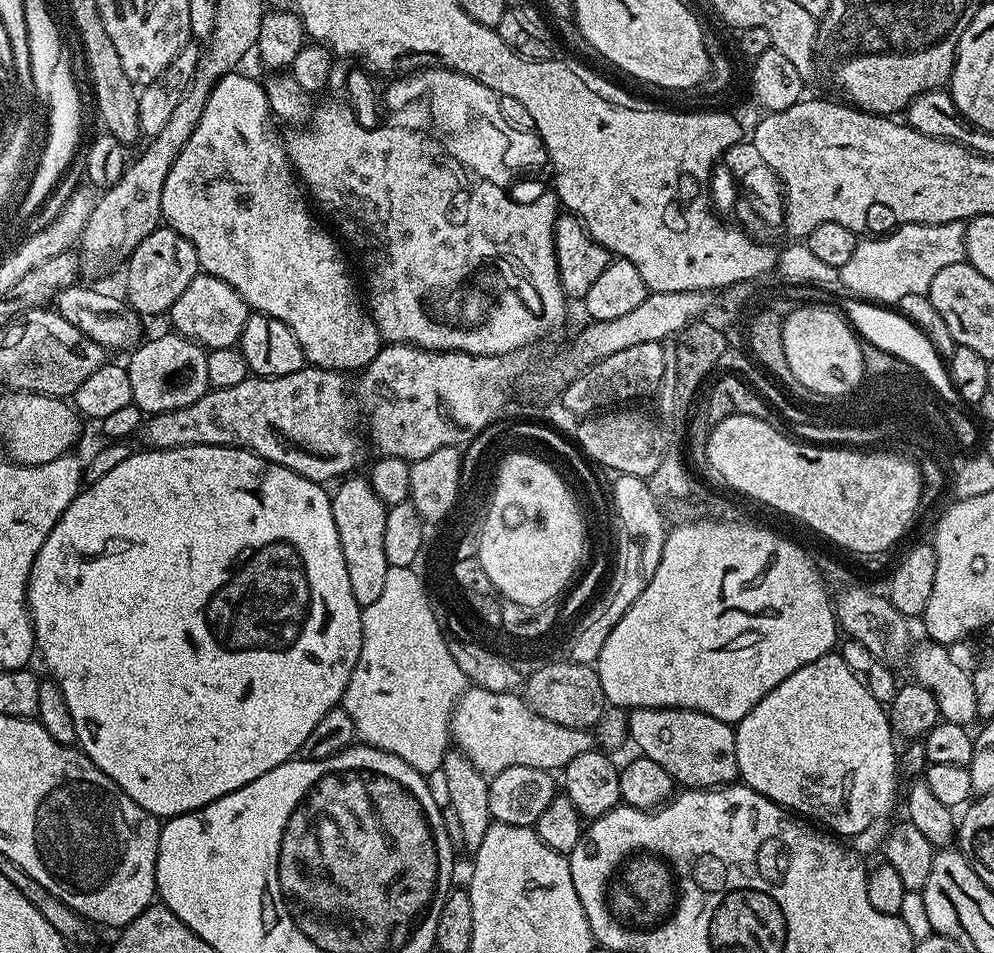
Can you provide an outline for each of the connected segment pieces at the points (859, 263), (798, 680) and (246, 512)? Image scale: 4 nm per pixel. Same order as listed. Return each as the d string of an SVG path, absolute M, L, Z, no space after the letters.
M961 221L946 222L945 224L901 224L893 227L889 236L880 236L877 240L861 239L856 245L854 254L846 261L846 266L840 269L839 287L845 288L853 297L863 301L875 302L883 306L899 305L906 294L927 294L930 282L946 266L965 263L964 230Z
M839 654L823 656L798 670L794 670L794 674L790 674L790 678L786 678L786 682L778 682L778 686L774 686L774 690L770 690L770 694L766 694L766 698L762 698L762 702L758 702L758 706L754 706L754 710L750 710L750 714L746 714L746 718L739 720L734 727L736 749L738 750L739 779L758 794L770 798L793 814L799 814L801 817L823 826L829 833L835 834L837 837L848 838L844 836L862 835L871 824L878 823L891 810L892 803L896 800L898 746L896 748L897 741L894 739L892 724L888 720L885 705L880 704L878 698L874 698L874 694L870 694L870 690L866 690L866 686L862 686L862 682L858 682L858 678L854 678L850 666L846 666L846 662Z
M194 446L194 447L193 447L193 448L157 448L157 449L155 449L155 450L143 450L143 451L144 451L144 452L136 452L136 451L133 451L133 452L132 452L132 453L131 453L131 454L130 454L130 455L129 455L129 456L128 456L128 457L127 457L127 458L126 458L126 462L122 462L122 463L120 463L120 464L119 464L119 465L118 465L118 466L114 466L114 470L110 470L110 474L102 474L102 478L98 478L98 482L94 482L94 483L93 483L93 484L88 484L88 485L87 485L87 486L84 486L84 487L81 487L81 489L80 489L80 492L79 492L79 493L78 493L78 495L76 495L76 497L75 497L75 498L74 498L74 502L70 502L70 506L66 506L66 510L65 510L65 511L64 511L64 513L63 513L63 514L62 514L62 518L61 518L61 519L60 519L60 520L59 520L59 521L58 521L58 522L57 522L57 523L56 523L56 525L55 525L55 526L54 526L54 530L50 530L50 534L46 534L46 542L42 542L42 550L38 550L38 558L34 558L34 566L33 566L33 567L32 567L32 569L31 569L31 570L30 570L30 578L29 578L29 579L28 579L28 613L29 613L29 614L30 614L30 615L32 615L32 629L33 629L33 630L34 630L34 634L35 634L35 635L36 635L36 652L37 652L37 653L38 653L38 656L39 656L39 659L40 659L40 656L41 656L41 658L42 658L42 659L44 659L44 664L45 664L45 666L46 666L46 667L48 667L48 672L47 672L47 675L48 675L48 676L49 676L49 677L51 677L51 679L53 679L53 680L55 680L55 682L56 682L56 685L57 685L57 686L59 686L59 688L60 688L60 689L61 689L61 690L62 690L62 694L66 694L66 706L70 706L70 718L74 718L74 730L75 730L75 731L76 731L76 744L77 744L77 745L79 745L79 747L80 747L80 748L81 748L81 749L82 749L82 751L84 751L84 752L85 752L85 754L87 754L87 756L89 756L89 758L90 758L90 759L91 759L91 760L92 760L92 761L93 761L93 762L94 762L94 766L98 766L98 770L102 770L102 774L106 774L106 775L107 775L107 776L109 776L109 778L110 778L110 779L111 779L111 780L112 780L112 781L113 781L113 782L115 782L115 784L116 784L116 785L118 785L118 786L119 786L119 787L120 787L120 789L122 789L122 790L123 790L123 792L125 792L125 794L126 794L126 795L128 795L128 797L130 797L130 799L131 799L131 800L133 800L133 801L134 801L134 802L138 802L138 806L142 806L142 807L143 807L143 808L144 808L144 809L145 809L145 810L146 810L146 811L147 811L147 812L149 812L149 813L150 813L150 815L151 815L151 816L155 816L155 817L157 817L157 818L167 818L167 817L170 817L170 816L181 816L181 815L182 815L182 814L186 814L186 813L187 813L187 812L196 812L196 811L198 811L198 810L199 810L199 808L204 808L204 807L206 807L206 806L207 806L207 805L208 805L208 804L209 804L209 803L210 803L210 802L214 802L214 801L215 801L215 800L217 800L217 799L218 799L218 798L222 798L222 797L223 797L223 796L225 796L225 795L226 795L226 794L230 794L230 793L231 793L231 792L233 792L233 791L234 791L234 790L238 790L238 789L239 789L239 788L241 788L241 787L242 787L242 786L246 786L246 785L247 785L247 784L249 784L249 783L250 783L250 782L254 782L254 778L262 778L262 774L266 774L266 770L274 770L274 766L282 766L282 765L283 765L283 764L284 764L284 763L286 763L286 761L287 761L287 760L290 760L290 759L293 759L293 757L295 757L295 756L296 756L296 755L297 755L297 753L299 753L299 750L300 750L300 747L301 747L301 746L302 746L302 742L306 742L306 737L308 737L308 736L309 736L309 735L310 735L310 733L312 733L312 732L313 732L313 730L314 730L314 726L318 726L318 722L322 722L322 718L326 718L326 714L327 714L327 713L328 713L328 711L330 711L330 710L331 710L331 708L335 708L335 707L337 707L337 705L339 705L339 704L340 704L340 703L341 703L341 701L343 701L343 699L344 699L344 691L345 691L345 690L346 690L346 686L347 686L347 685L348 685L348 683L349 683L349 682L350 682L350 674L354 674L354 666L355 666L355 665L356 665L356 663L357 663L357 662L358 662L358 654L359 654L359 653L360 653L360 651L361 651L361 650L362 650L362 618L361 618L361 617L360 617L360 613L361 613L361 611L362 611L362 609L361 609L361 606L360 606L360 604L359 604L359 603L358 603L358 602L354 602L354 593L353 593L353 592L351 592L351 590L350 590L350 574L346 574L346 558L342 558L342 542L338 542L338 526L334 526L334 514L333 514L333 513L332 513L332 498L331 498L331 495L329 495L329 493L328 493L328 492L327 492L327 491L326 491L326 492L325 492L325 493L324 493L324 492L323 492L323 490L322 490L322 489L320 489L320 488L323 488L323 487L321 487L321 485L320 485L320 484L319 484L319 483L317 483L317 481L314 481L314 480L308 480L308 479L307 479L307 478L306 478L306 477L304 477L304 476L300 476L300 475L299 475L299 474L297 474L297 472L295 472L295 471L294 471L294 470L290 470L290 469L289 469L289 468L287 468L287 467L286 467L286 466L282 466L282 465L281 465L281 464L271 464L271 463L270 463L270 462L269 462L269 460L263 460L263 458L262 458L262 457L260 457L260 456L258 456L258 455L256 455L256 453L255 453L255 452L253 452L253 451L251 451L251 450L249 450L249 449L246 449L246 448L223 448L223 447L222 447L222 446Z

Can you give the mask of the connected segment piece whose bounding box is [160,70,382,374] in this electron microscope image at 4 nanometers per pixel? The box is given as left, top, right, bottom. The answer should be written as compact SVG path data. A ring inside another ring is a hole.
M240 70L227 72L216 83L210 98L206 98L206 110L202 110L202 118L198 122L198 126L194 126L194 134L190 134L186 146L178 154L178 158L174 158L174 166L170 166L170 174L166 174L166 186L162 186L162 210L160 214L163 223L167 227L173 228L178 234L182 234L182 238L186 238L192 243L194 254L198 254L201 273L214 278L222 278L222 282L234 286L234 290L238 290L238 294L245 300L252 312L261 312L264 316L278 318L278 322L290 326L294 338L298 338L298 342L304 347L305 361L311 367L325 368L345 374L351 374L352 371L355 373L357 370L364 369L370 362L374 362L374 358L380 353L382 347L380 331L373 322L365 301L358 291L357 281L355 284L351 274L348 273L348 264L344 261L345 253L342 251L337 237L323 223L320 225L308 213L310 204L306 199L305 189L298 183L296 169L288 161L287 147L282 143L282 140L276 137L276 132L272 129L273 121L270 119L272 108L268 105L268 96L264 92L263 83L259 79L251 80L250 77L243 76L242 73L243 71Z

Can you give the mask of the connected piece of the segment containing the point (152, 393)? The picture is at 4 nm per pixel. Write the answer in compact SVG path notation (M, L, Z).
M171 334L172 336L156 336L153 340L145 339L143 343L131 349L132 357L126 360L126 367L130 374L130 390L132 391L132 403L140 407L145 414L155 414L166 410L178 410L182 406L190 406L190 402L198 402L210 391L210 385L206 378L206 358L208 352L200 344L193 340L187 340L185 336Z

